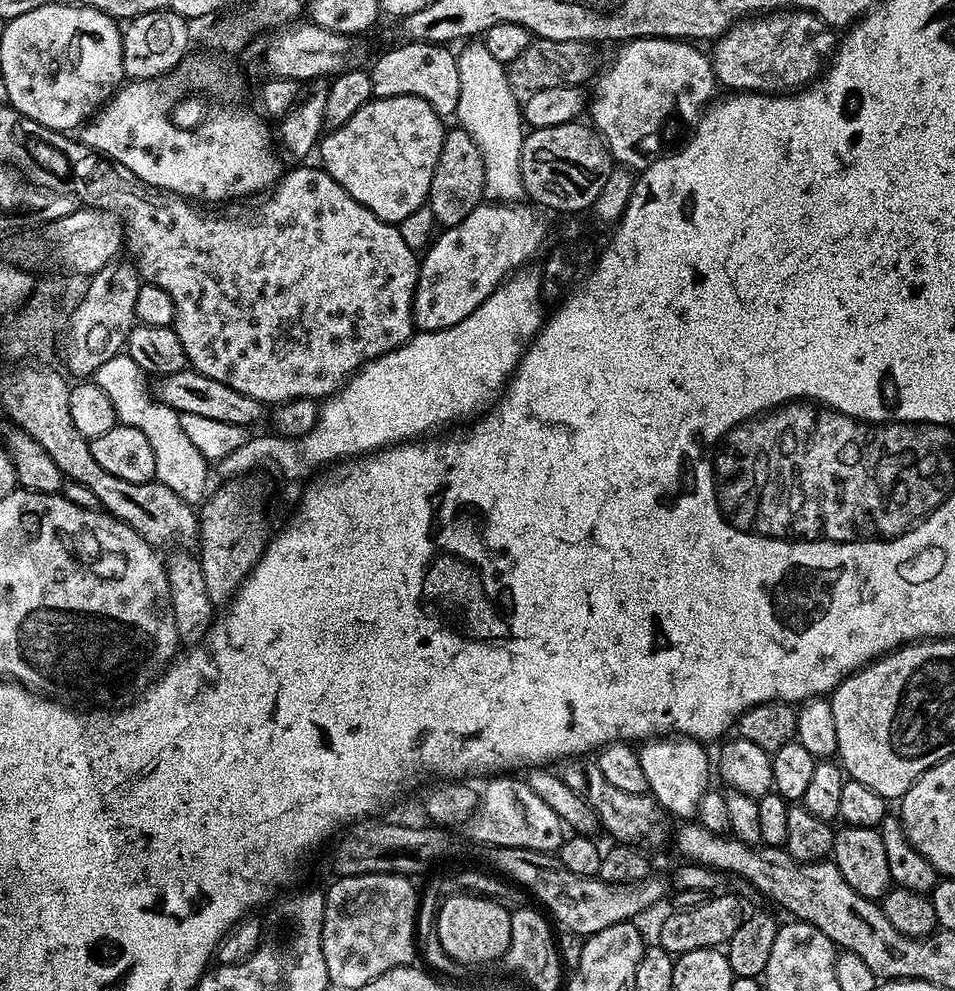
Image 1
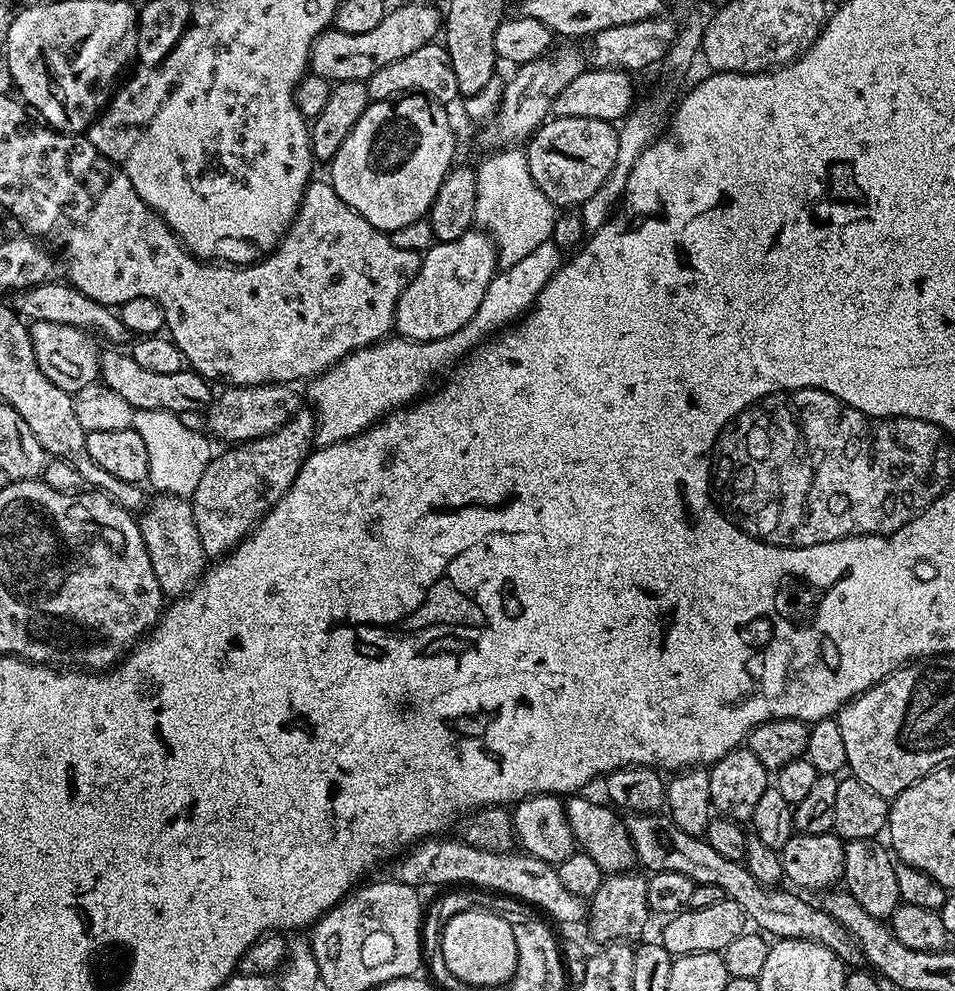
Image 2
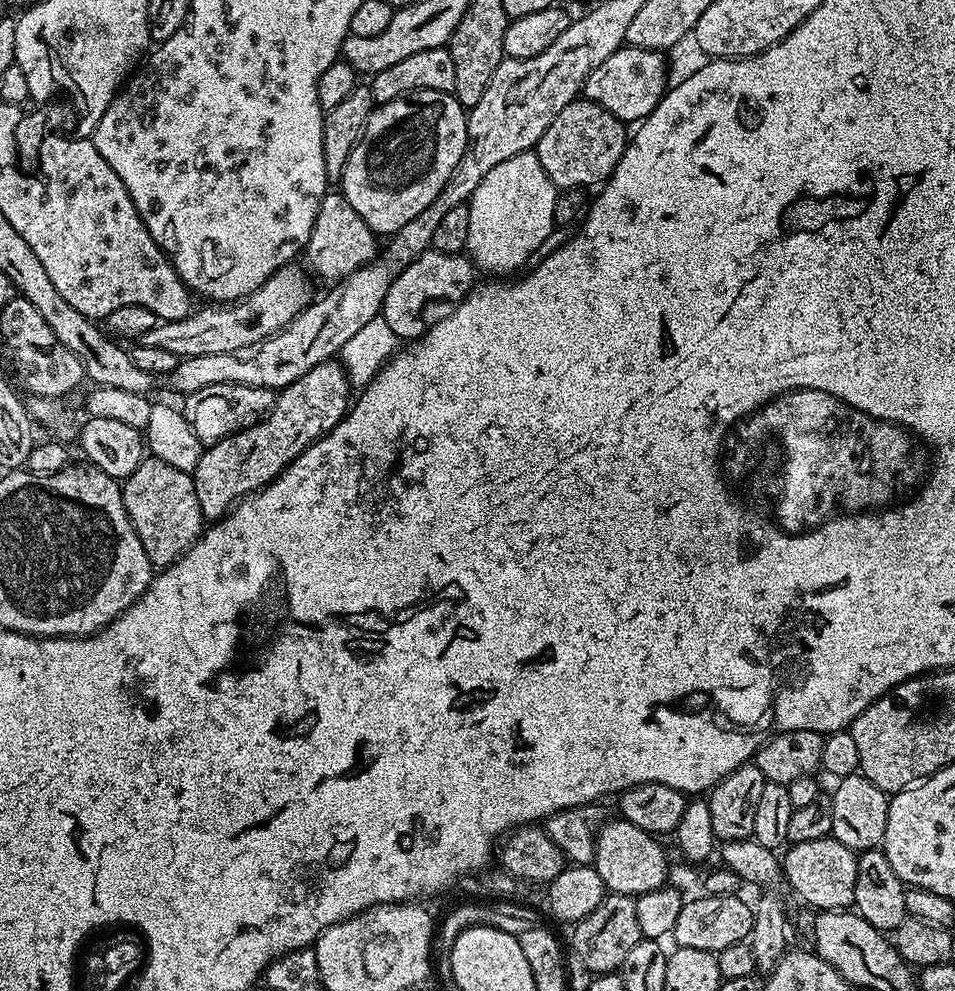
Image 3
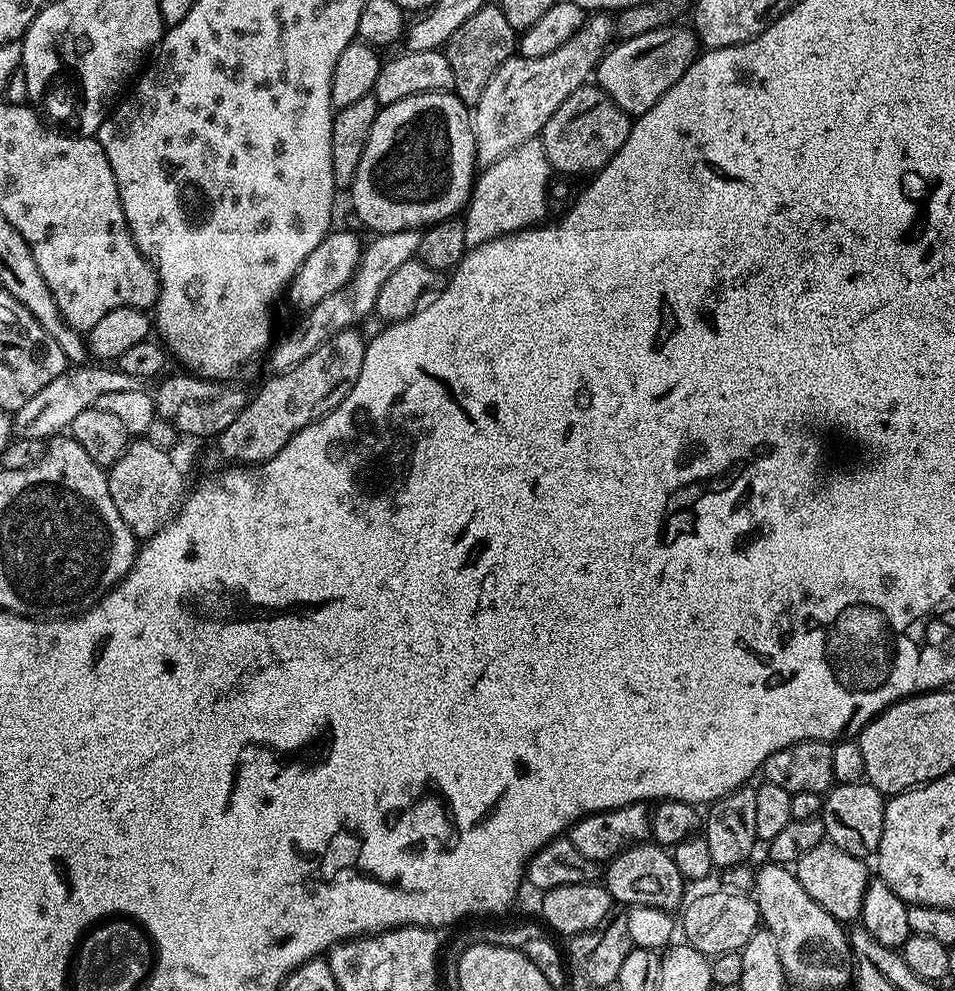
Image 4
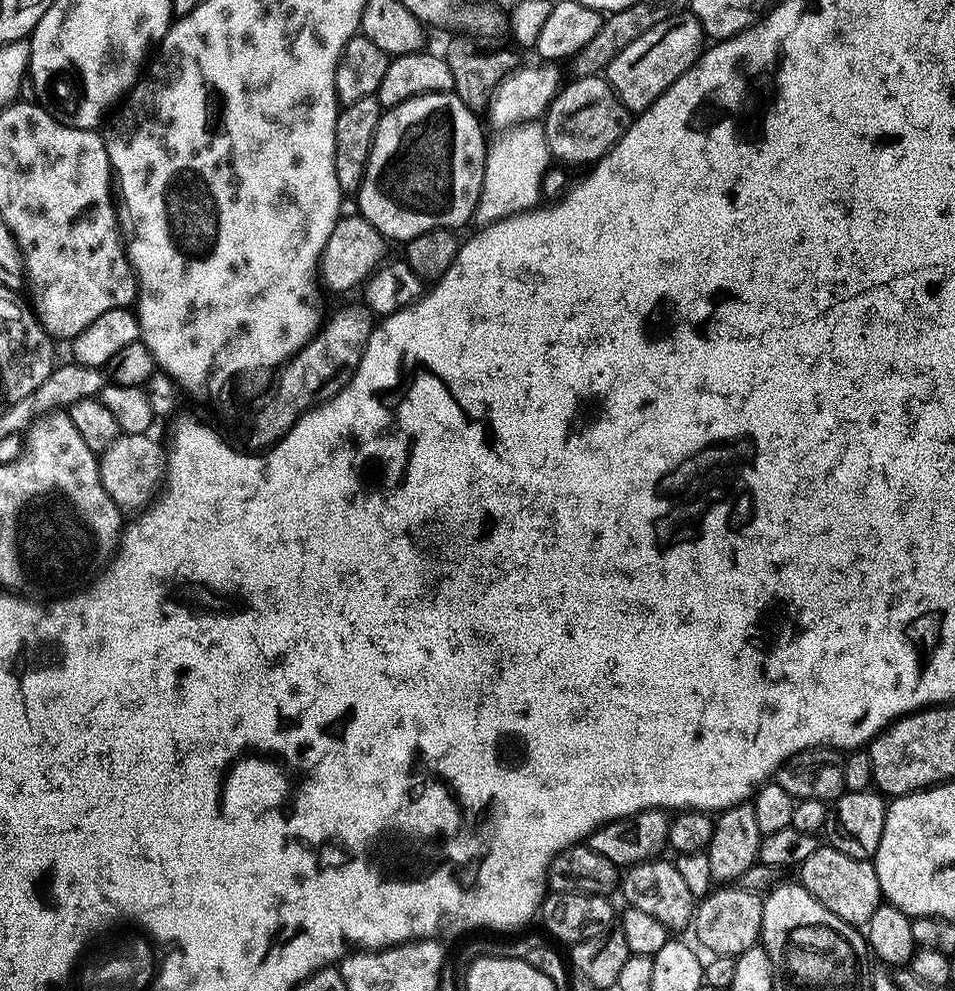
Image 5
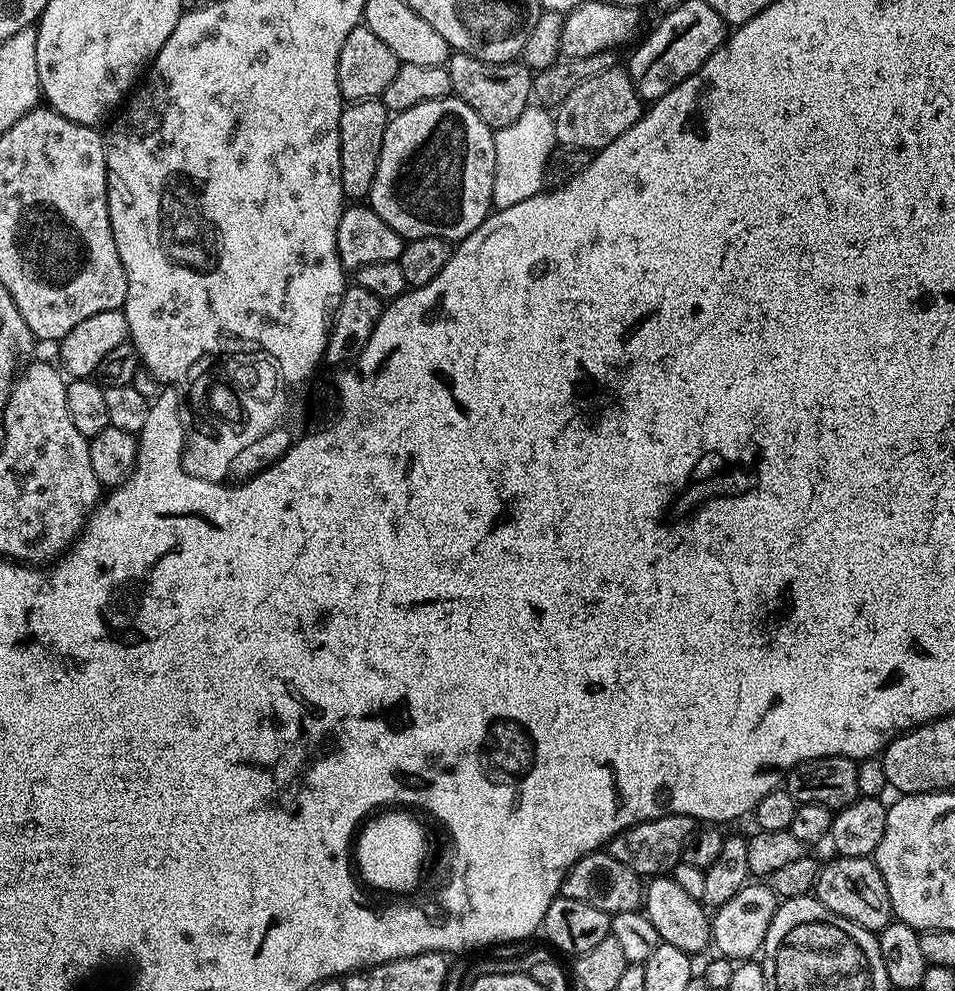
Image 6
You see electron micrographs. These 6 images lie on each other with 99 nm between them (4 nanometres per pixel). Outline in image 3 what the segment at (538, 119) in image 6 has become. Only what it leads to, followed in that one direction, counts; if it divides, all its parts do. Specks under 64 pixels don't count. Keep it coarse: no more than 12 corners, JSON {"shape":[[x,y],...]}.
{"shape":[[527,155],[494,166],[467,203],[466,252],[510,274],[539,253],[558,189]]}

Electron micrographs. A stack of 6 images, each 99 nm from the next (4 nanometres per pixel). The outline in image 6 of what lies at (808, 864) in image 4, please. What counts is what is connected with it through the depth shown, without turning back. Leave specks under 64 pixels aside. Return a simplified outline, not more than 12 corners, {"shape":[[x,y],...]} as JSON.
{"shape":[[867,856],[820,869],[822,907],[879,934],[890,890]]}

